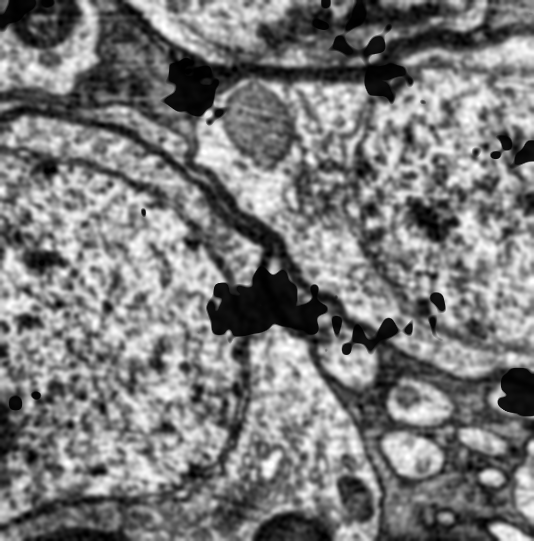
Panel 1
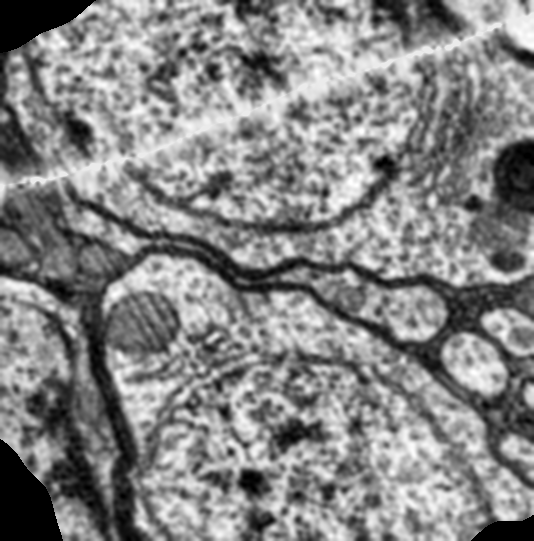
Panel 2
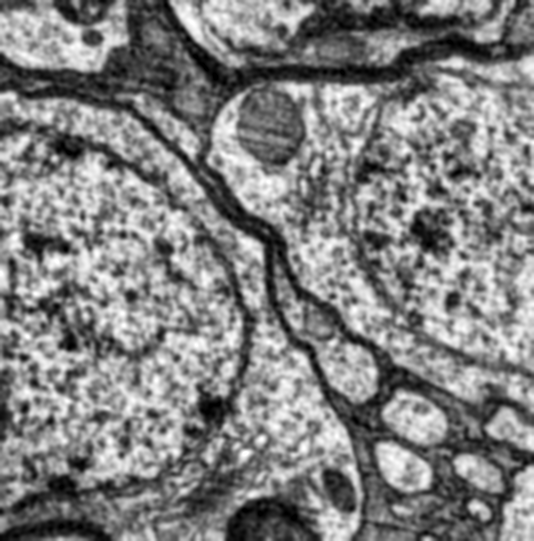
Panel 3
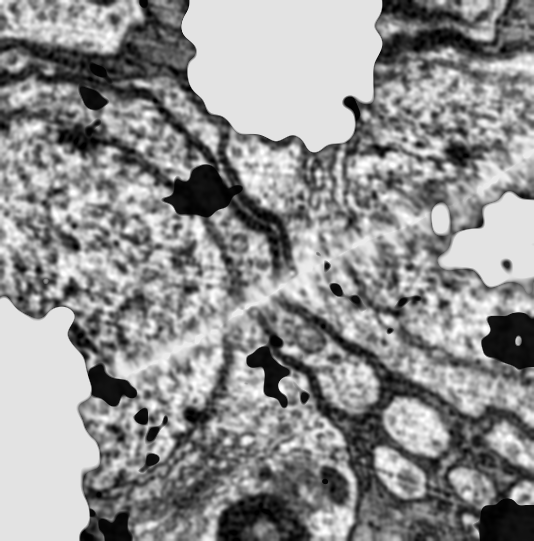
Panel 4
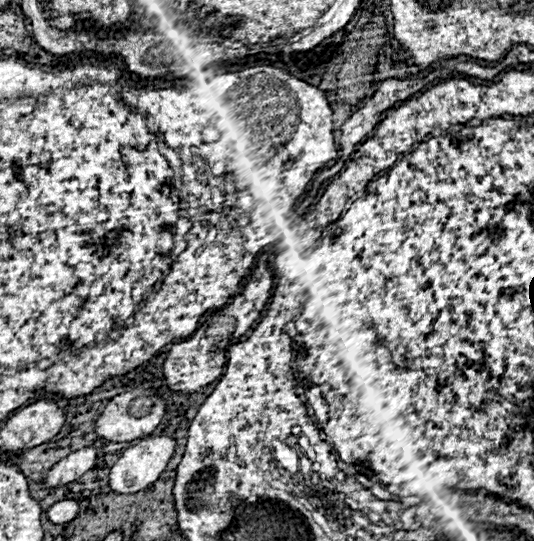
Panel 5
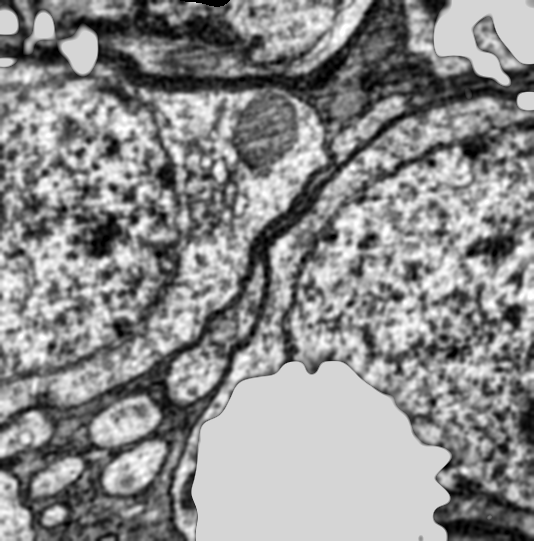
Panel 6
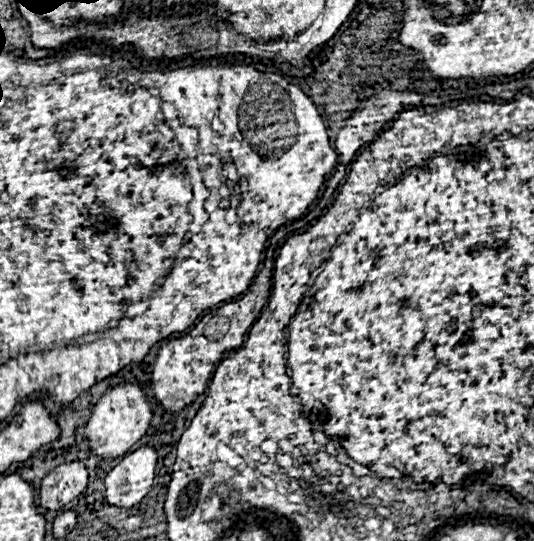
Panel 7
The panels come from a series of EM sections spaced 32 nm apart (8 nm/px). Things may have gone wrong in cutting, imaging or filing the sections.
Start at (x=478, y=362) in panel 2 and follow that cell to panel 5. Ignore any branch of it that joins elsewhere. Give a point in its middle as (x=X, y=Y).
(x=114, y=424)

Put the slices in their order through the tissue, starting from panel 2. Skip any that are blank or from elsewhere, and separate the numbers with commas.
2, 4, 7, 3, 6, 1, 5

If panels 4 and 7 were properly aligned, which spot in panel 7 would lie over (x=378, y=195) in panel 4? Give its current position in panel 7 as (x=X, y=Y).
(x=155, y=216)

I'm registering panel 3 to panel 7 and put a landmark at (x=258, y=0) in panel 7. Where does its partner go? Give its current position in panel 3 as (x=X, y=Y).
(x=272, y=12)

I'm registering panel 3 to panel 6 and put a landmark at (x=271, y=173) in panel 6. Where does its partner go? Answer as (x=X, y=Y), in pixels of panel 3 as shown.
(x=262, y=170)

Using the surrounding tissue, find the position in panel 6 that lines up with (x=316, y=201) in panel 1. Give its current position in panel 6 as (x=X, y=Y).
(x=216, y=208)

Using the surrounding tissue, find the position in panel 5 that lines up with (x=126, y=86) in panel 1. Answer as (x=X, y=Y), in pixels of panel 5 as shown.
(x=381, y=62)

